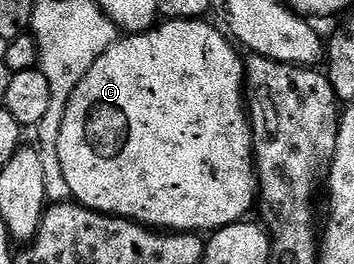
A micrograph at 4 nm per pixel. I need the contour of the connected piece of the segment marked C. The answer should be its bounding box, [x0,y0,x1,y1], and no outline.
[58,19,258,233]

